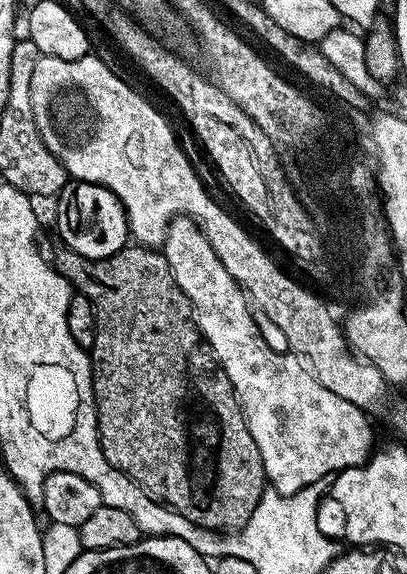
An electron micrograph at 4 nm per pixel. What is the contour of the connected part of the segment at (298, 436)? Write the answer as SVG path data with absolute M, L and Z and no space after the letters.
M178 216L170 222L169 229L165 232L164 247L177 251L169 250L164 253L171 266L171 274L175 274L179 290L183 290L183 294L191 302L197 329L208 342L213 357L221 363L221 368L231 382L233 393L241 403L241 413L245 415L251 438L255 438L255 446L259 446L265 478L272 490L281 496L293 495L311 486L323 475L339 473L345 468L356 468L358 464L364 464L374 447L373 432L369 429L370 417L359 406L347 402L347 398L331 394L327 386L316 380L300 356L285 350L276 352L265 341L260 326L253 321L254 309L246 297L245 289L235 278L231 278L231 274L227 274L227 266L219 262L215 250L209 247L207 238L201 235L200 226L187 216Z

